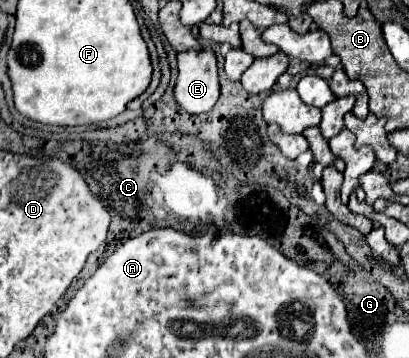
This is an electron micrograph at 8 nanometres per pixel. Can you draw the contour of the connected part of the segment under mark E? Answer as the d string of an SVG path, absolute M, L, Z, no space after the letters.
M187 50L177 56L179 78L175 86L175 98L189 114L209 112L219 100L219 68L217 56L209 50Z

